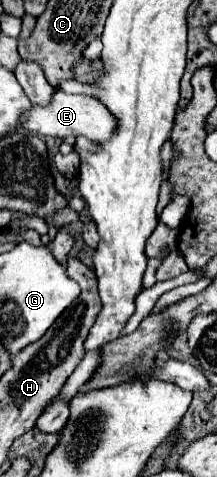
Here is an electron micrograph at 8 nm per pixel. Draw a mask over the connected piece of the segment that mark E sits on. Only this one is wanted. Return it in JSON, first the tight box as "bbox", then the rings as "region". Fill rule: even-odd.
{"bbox":[20,89,116,141],"region":[[[60,89],[54,91],[52,101],[48,105],[32,105],[28,113],[24,113],[24,117],[20,117],[20,125],[32,133],[40,133],[40,135],[52,135],[52,137],[78,137],[78,135],[86,135],[92,141],[106,141],[108,137],[112,137],[114,129],[116,129],[116,119],[112,117],[112,113],[94,97],[88,95],[68,95]]]}

